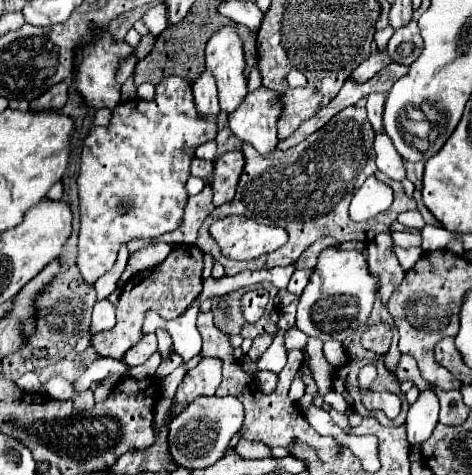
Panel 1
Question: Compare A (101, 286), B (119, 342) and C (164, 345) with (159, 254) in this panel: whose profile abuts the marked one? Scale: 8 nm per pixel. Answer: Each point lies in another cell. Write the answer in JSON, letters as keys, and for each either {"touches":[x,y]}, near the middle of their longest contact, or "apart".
{"A":{"touches":[123,270]},"B":{"touches":[149,268]},"C":"apart"}

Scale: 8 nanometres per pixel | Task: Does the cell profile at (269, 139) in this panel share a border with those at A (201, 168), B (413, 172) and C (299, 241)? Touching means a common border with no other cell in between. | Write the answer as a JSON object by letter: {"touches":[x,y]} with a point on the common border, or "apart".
{"A":"apart","B":"apart","C":{"touches":[257,150]}}

